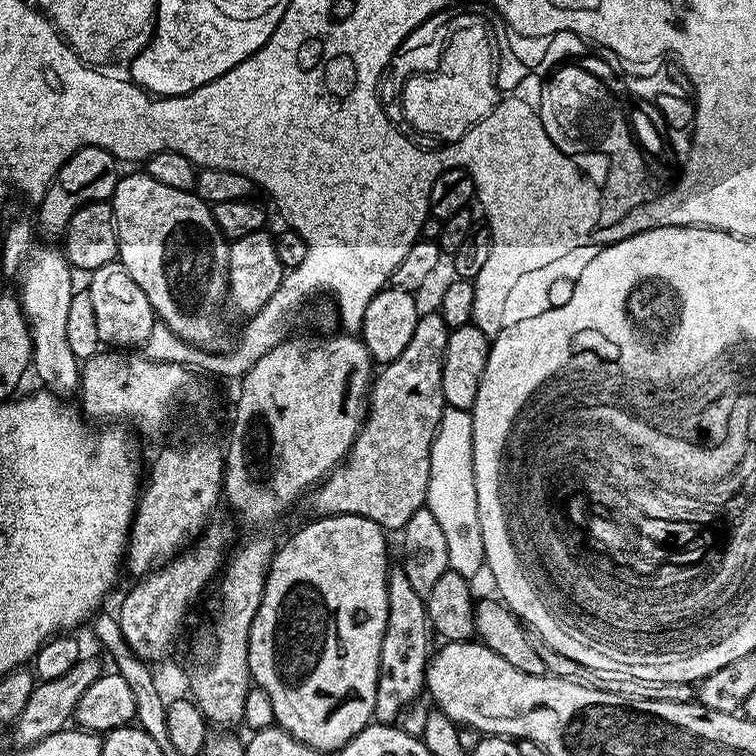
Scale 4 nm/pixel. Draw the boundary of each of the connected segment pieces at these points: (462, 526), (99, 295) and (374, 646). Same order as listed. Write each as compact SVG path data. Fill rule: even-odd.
M462 408L445 409L431 446L430 482L426 506L439 523L448 546L449 569L469 580L483 571L485 550L478 526L477 491L473 472L473 418Z
M119 260L89 273L88 293L97 319L99 338L103 345L118 350L132 350L146 343L156 327L156 315L146 294Z
M321 516L311 521L305 528L300 528L284 545L275 549L272 563L268 566L268 577L264 583L264 593L262 594L262 602L258 606L258 614L254 614L254 622L250 626L250 646L248 647L248 665L250 666L250 674L252 675L252 684L255 687L266 690L267 696L270 697L271 704L274 705L274 718L279 727L285 728L294 738L298 738L298 742L302 742L306 746L310 746L314 750L318 750L321 754L335 754L339 748L346 746L346 742L350 742L350 738L354 738L354 734L358 734L367 724L373 723L374 720L374 694L378 690L378 658L382 650L382 634L386 634L386 614L388 613L388 573L390 571L390 563L388 564L388 544L384 541L386 536L385 529L379 528L370 518L362 518L361 516Z

